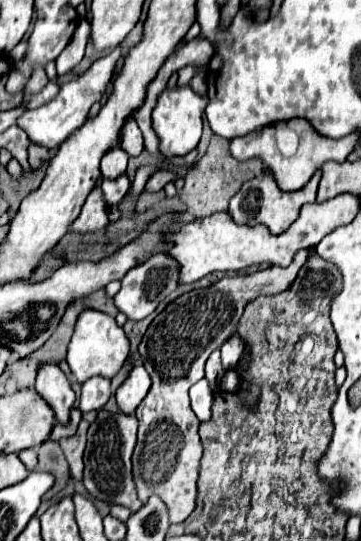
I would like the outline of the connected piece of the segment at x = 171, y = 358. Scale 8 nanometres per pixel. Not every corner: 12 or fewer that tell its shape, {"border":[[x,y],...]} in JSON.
{"border":[[285,268],[173,300],[139,344],[153,386],[135,412],[133,478],[171,524],[197,502],[203,448],[189,388],[245,306]]}

